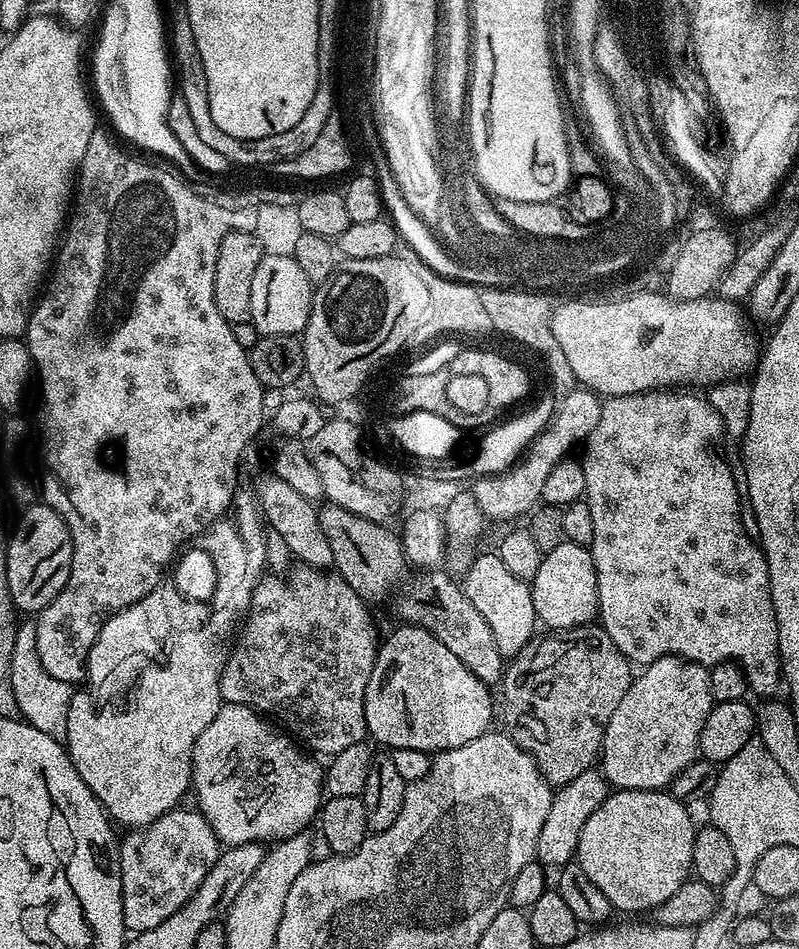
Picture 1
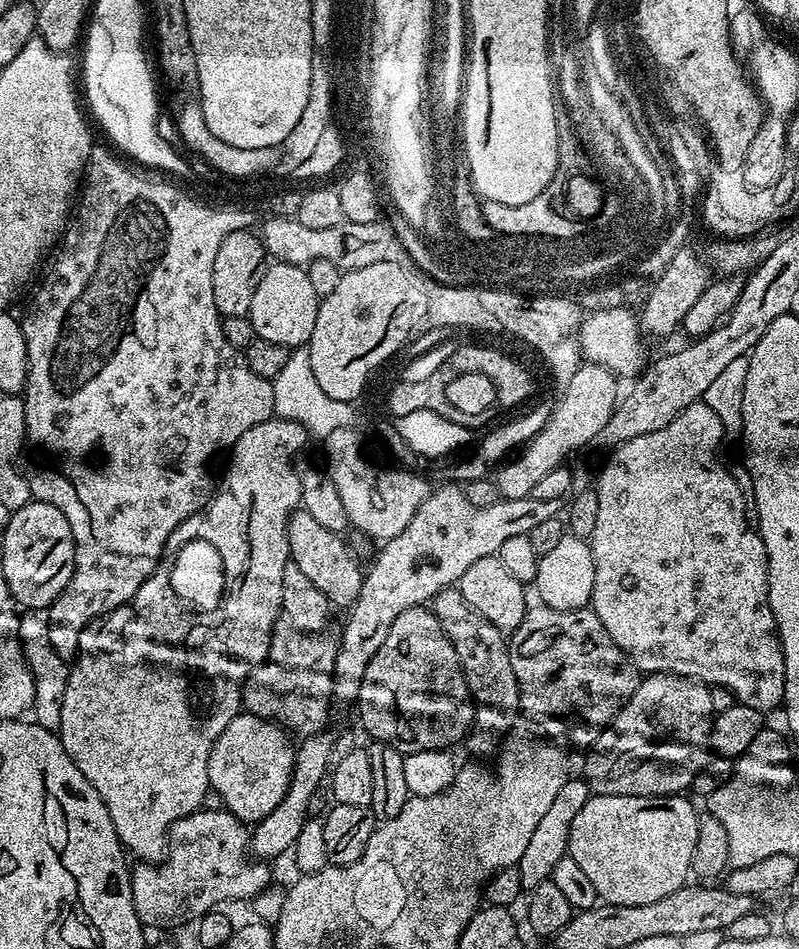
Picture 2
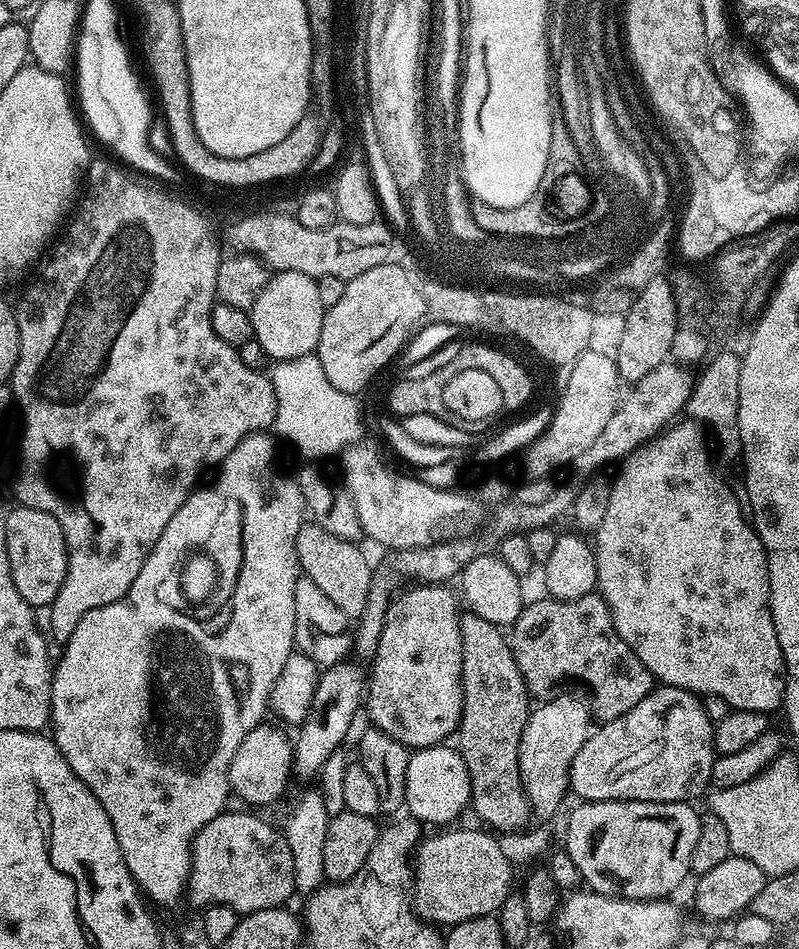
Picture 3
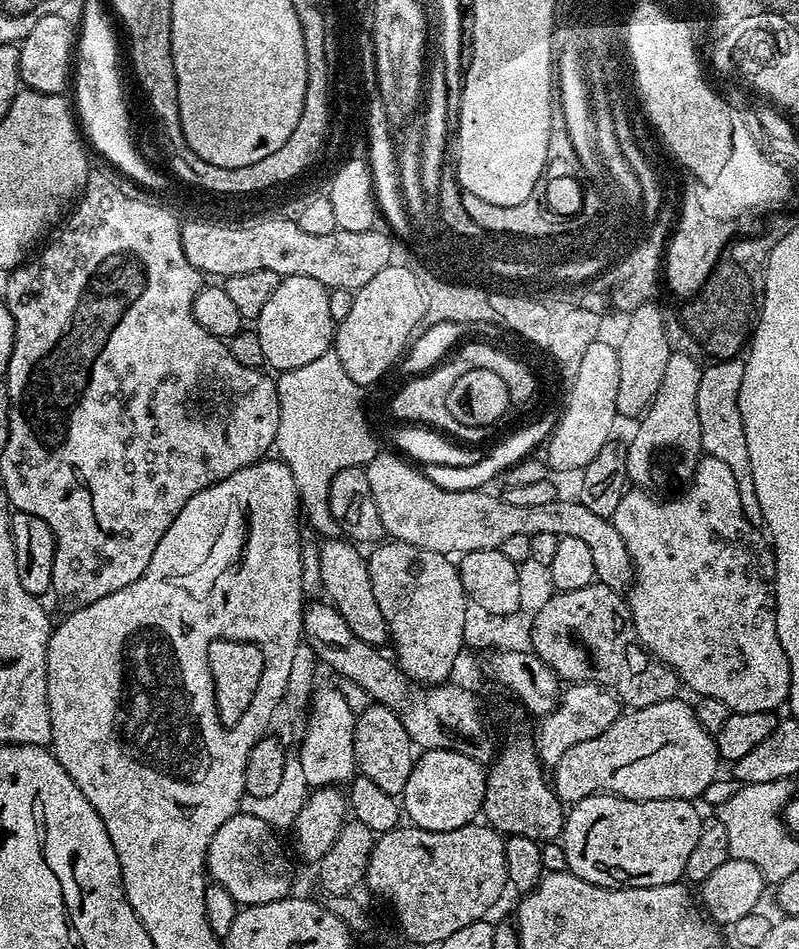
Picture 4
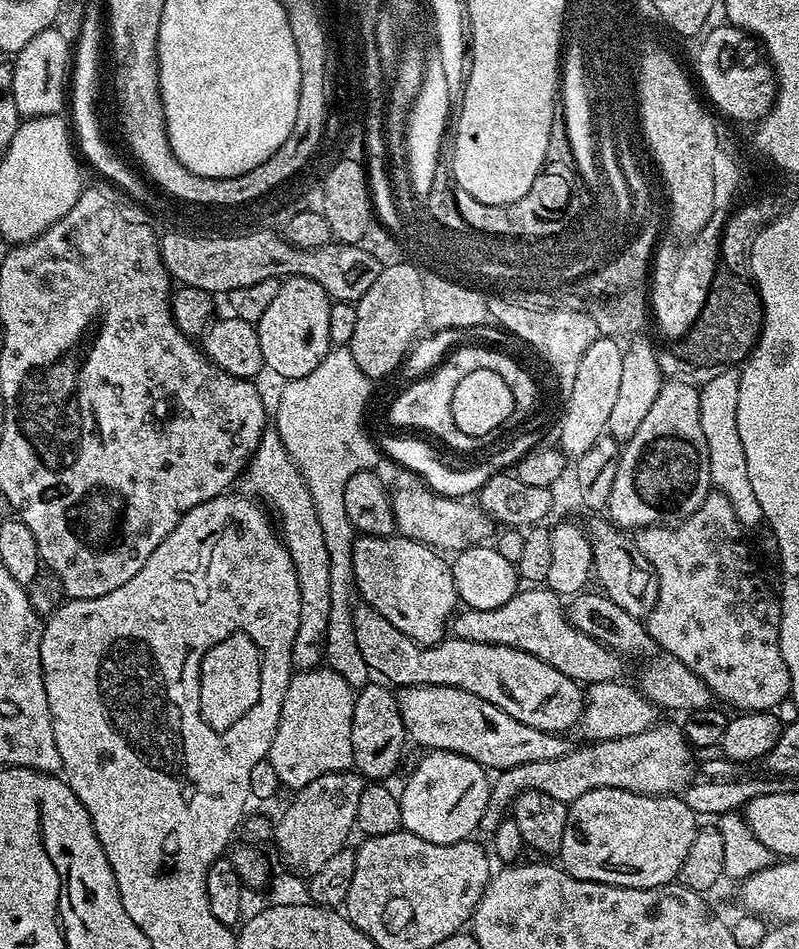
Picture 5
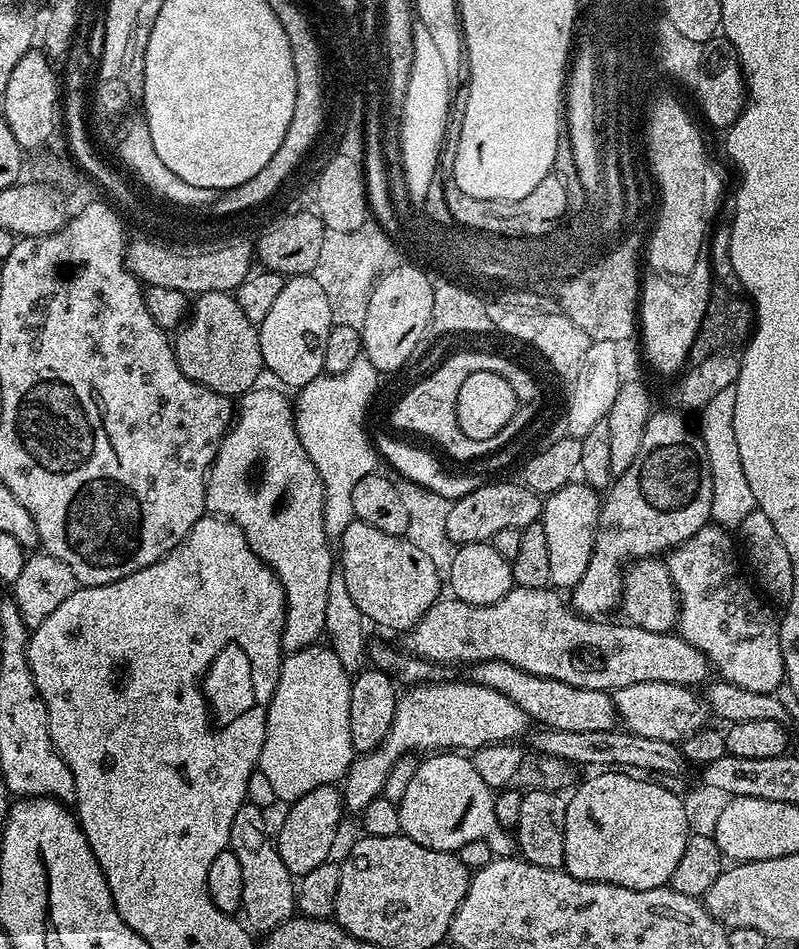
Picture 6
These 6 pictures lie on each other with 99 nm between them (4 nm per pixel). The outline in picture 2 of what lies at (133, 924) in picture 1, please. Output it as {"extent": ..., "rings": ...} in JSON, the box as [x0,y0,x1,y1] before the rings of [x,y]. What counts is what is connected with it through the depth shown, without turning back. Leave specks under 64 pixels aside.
{"extent":[131,809,273,930],"rings":[[[203,809],[178,818],[178,822],[174,822],[174,826],[168,830],[168,846],[164,859],[159,863],[140,862],[131,869],[134,910],[141,924],[148,930],[176,928],[187,916],[192,919],[192,922],[199,921],[200,917],[205,916],[207,912],[224,906],[227,900],[245,900],[245,902],[255,900],[273,883],[272,872],[268,869],[267,863],[253,862],[249,856],[249,829],[245,821],[233,816],[231,812]]]}

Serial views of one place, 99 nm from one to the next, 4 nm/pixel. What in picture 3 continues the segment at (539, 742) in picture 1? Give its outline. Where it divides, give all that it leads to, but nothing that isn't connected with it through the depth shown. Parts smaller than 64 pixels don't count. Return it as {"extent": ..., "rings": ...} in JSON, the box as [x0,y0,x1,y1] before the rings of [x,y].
{"extent":[510,592,654,722],"rings":[[[596,592],[573,600],[543,599],[536,600],[533,604],[532,601],[525,603],[520,617],[510,628],[512,653],[529,693],[548,692],[555,684],[581,684],[582,687],[588,688],[589,694],[592,695],[590,712],[595,719],[597,716],[597,721],[600,722],[618,718],[638,706],[638,702],[642,702],[642,698],[646,698],[652,691],[654,678],[650,670],[642,666],[634,650],[630,650],[630,646],[626,646],[624,639],[616,632],[604,599]]]}

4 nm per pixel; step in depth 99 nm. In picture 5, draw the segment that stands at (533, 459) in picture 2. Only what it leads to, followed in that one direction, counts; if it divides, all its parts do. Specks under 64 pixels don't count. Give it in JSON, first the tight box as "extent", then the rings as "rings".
{"extent":[558,336,623,458],"rings":[[[600,336],[588,350],[582,354],[578,362],[578,372],[574,377],[574,388],[570,393],[568,404],[558,420],[560,441],[558,447],[565,456],[575,458],[586,454],[598,438],[606,435],[610,413],[614,401],[618,398],[618,389],[622,382],[623,347],[619,348],[617,341],[610,336]]]}

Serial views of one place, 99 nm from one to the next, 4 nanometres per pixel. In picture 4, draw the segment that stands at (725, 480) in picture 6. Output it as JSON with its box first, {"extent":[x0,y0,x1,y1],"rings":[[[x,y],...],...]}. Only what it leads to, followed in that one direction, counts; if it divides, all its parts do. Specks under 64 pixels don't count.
{"extent":[696,358,763,529],"rings":[[[740,358],[718,360],[709,365],[709,368],[705,367],[701,371],[696,395],[700,447],[703,455],[718,458],[718,462],[726,462],[726,466],[730,466],[730,474],[734,474],[734,482],[738,482],[738,498],[742,498],[744,517],[755,528],[763,529],[762,506],[758,506],[758,496],[754,494],[754,478],[750,474],[750,454],[746,450],[746,434],[738,406],[744,360]]]}

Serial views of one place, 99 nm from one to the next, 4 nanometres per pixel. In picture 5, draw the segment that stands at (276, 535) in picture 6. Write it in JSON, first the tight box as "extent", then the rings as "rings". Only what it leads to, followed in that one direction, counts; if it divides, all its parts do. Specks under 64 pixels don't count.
{"extent":[242,430,330,672],"rings":[[[274,430],[265,431],[256,452],[248,462],[242,480],[243,483],[248,483],[247,491],[270,509],[278,525],[280,539],[294,562],[300,587],[300,621],[298,634],[294,634],[292,667],[309,672],[312,668],[321,667],[324,660],[326,622],[330,618],[330,554],[326,554],[326,542],[322,539],[322,526],[318,523],[318,514],[314,510],[314,498],[310,498],[310,490],[302,474],[282,446],[282,438]]]}

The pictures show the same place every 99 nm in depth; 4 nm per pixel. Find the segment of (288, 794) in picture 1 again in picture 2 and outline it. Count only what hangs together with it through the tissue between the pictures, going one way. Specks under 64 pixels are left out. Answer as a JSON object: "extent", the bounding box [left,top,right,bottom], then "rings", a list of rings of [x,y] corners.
{"extent":[208,714,296,822],"rings":[[[239,714],[230,721],[221,736],[216,739],[208,759],[208,786],[221,796],[223,807],[233,816],[245,822],[255,822],[266,818],[286,794],[292,781],[296,748],[291,744],[289,733],[270,720],[261,716]]]}

